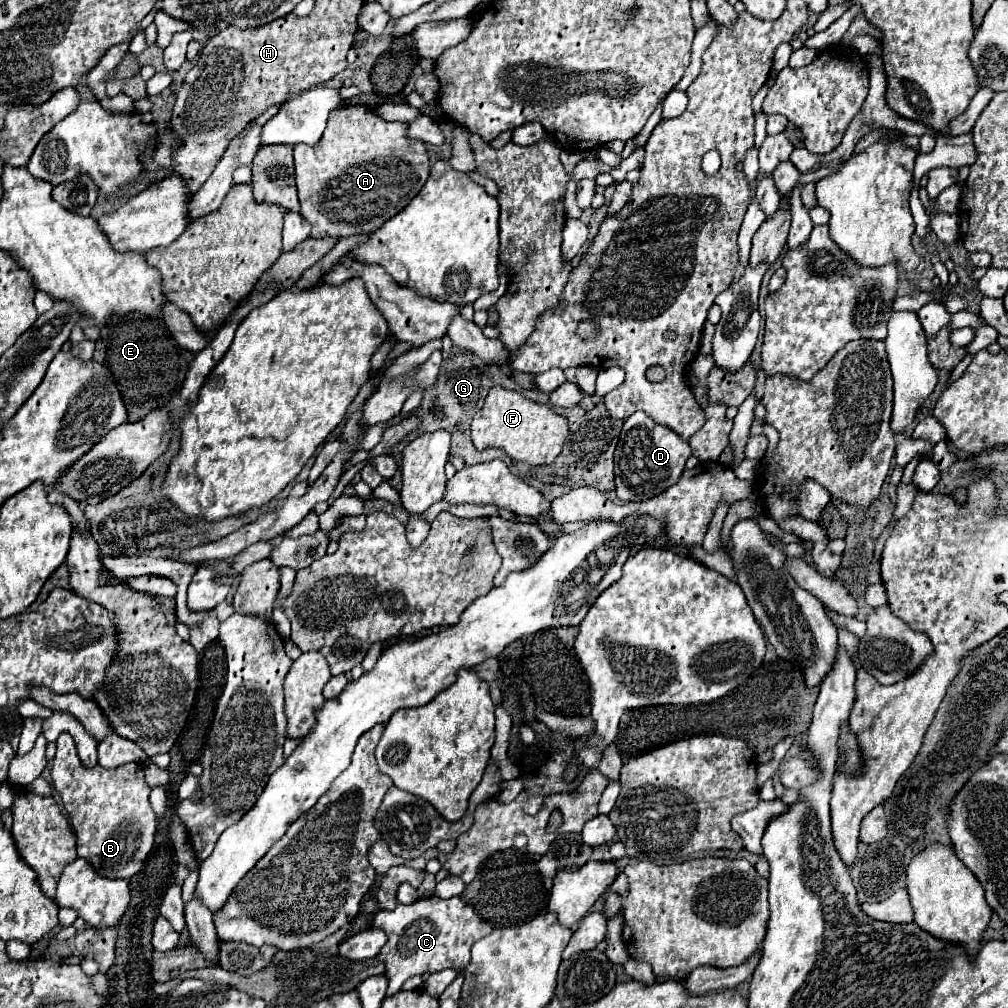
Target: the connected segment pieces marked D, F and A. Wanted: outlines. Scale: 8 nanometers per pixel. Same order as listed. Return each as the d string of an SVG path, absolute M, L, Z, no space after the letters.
M635 411L631 417L625 419L619 435L619 445L615 449L617 497L623 501L645 501L663 493L679 479L683 465L689 457L691 447L687 441L671 433L671 429L655 423L645 413Z
M493 387L489 391L483 409L477 411L471 421L471 439L477 449L497 447L505 451L513 461L523 461L529 465L553 463L563 449L567 433L569 433L567 417L557 415L547 405L539 405L503 387Z
M345 105L329 115L325 133L317 145L295 145L295 179L301 215L311 223L311 237L353 237L371 233L397 215L421 191L429 177L425 143L407 137L407 123L385 121L363 105Z

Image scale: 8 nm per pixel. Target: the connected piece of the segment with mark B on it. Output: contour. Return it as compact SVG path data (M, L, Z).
M61 733L57 739L55 759L51 761L51 779L69 813L77 837L77 855L85 859L101 877L133 877L147 859L157 831L149 803L151 787L145 783L143 765L127 763L115 769L95 765L85 769L77 757L75 745L71 743L71 735Z

